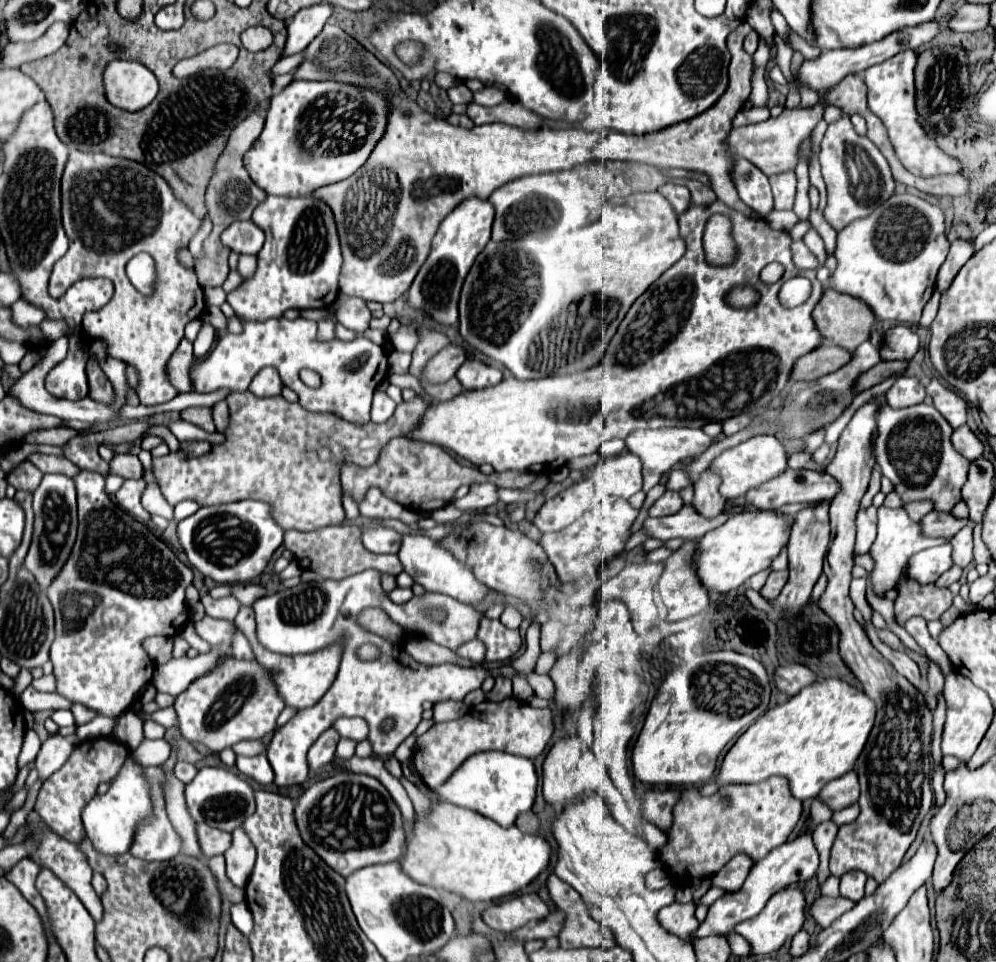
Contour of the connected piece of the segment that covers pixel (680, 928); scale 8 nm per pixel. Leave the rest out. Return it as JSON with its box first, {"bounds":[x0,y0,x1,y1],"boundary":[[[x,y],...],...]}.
{"bounds":[658,902,698,942],"boundary":[[[674,902],[658,912],[658,920],[668,932],[676,934],[682,940],[694,942],[692,932],[698,928],[698,920],[694,916],[694,910],[696,910],[694,902],[688,902],[688,904]]]}

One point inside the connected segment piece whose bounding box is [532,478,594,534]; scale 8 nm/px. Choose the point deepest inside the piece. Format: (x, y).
(558, 512)

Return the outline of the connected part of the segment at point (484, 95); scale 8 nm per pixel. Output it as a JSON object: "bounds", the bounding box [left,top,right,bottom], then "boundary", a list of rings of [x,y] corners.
{"bounds":[474,86,504,106],"boundary":[[[484,86],[480,92],[474,94],[474,100],[476,100],[478,104],[484,104],[484,106],[488,104],[488,106],[492,106],[492,104],[498,104],[498,102],[504,100],[504,92],[498,90],[498,88],[494,88],[494,86]]]}

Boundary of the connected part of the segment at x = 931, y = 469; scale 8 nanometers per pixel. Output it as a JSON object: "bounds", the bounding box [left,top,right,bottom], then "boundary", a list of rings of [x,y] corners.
{"bounds":[874,400,970,512],"boundary":[[[886,400],[880,402],[878,414],[876,414],[876,442],[874,442],[874,456],[876,464],[880,466],[882,474],[894,482],[894,490],[902,496],[904,504],[912,500],[932,500],[936,504],[936,510],[950,512],[956,502],[960,502],[960,490],[968,478],[968,466],[970,460],[958,454],[952,446],[952,428],[946,422],[946,418],[928,404],[916,404],[910,408],[892,410]]]}

